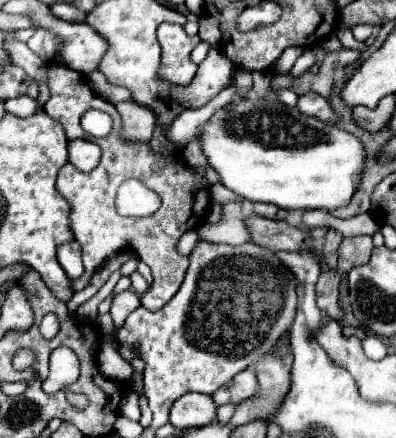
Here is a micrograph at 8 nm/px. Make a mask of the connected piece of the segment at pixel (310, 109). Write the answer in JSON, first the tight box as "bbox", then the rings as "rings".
{"bbox":[297,92,339,122],"rings":[[[313,92],[301,96],[299,102],[297,102],[297,108],[299,108],[303,114],[307,114],[307,116],[321,118],[323,122],[337,122],[337,120],[339,120],[339,116],[337,116],[337,112],[331,108],[331,104],[329,104],[323,96],[313,94]]]}

